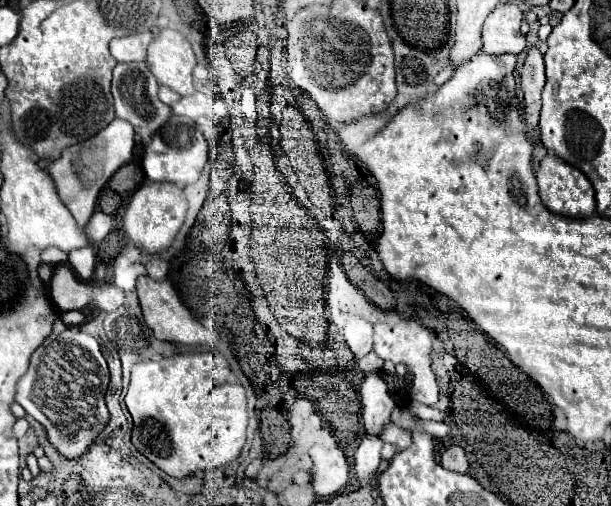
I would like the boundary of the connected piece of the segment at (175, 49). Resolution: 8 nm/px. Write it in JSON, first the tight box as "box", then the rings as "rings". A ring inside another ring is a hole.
{"box":[147,28,195,96],"rings":[[[171,28],[159,30],[147,52],[147,66],[159,84],[173,88],[181,96],[195,92],[191,76],[195,68],[195,54],[181,32]]]}

